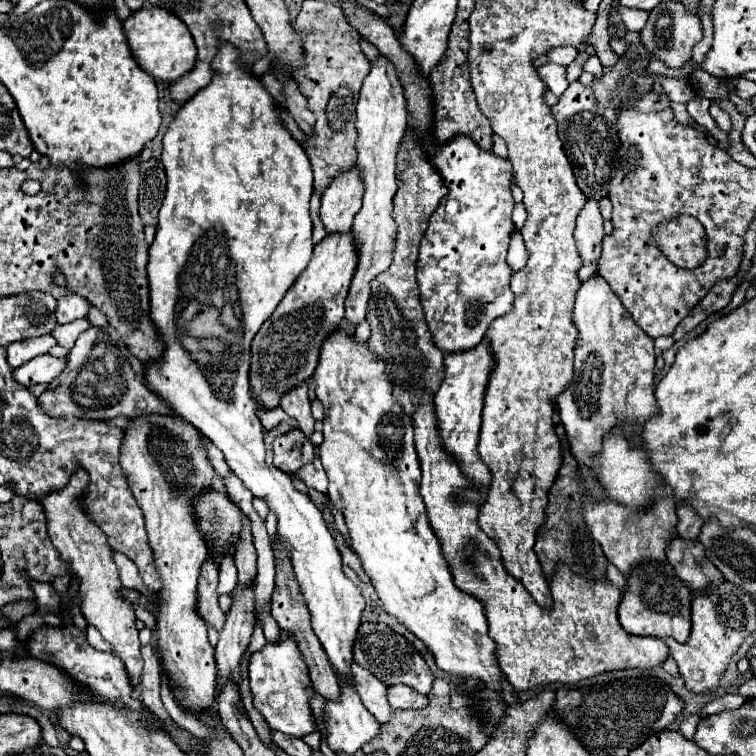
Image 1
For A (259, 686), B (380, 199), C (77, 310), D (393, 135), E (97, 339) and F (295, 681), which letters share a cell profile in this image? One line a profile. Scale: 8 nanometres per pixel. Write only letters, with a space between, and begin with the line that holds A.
A F
B D
C
E

